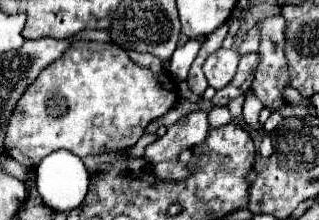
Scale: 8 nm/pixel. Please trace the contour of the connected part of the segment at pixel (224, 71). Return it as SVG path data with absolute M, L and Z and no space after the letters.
M222 47L216 53L212 53L204 63L204 75L206 75L208 83L214 89L226 87L236 75L238 61L240 61L240 53L236 49L224 49Z

